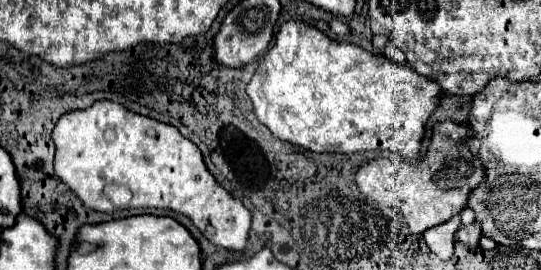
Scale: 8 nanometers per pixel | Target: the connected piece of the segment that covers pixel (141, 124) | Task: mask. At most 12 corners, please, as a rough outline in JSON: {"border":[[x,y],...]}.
{"border":[[114,101],[64,113],[58,179],[94,211],[172,209],[242,251],[250,211],[168,123]]}

